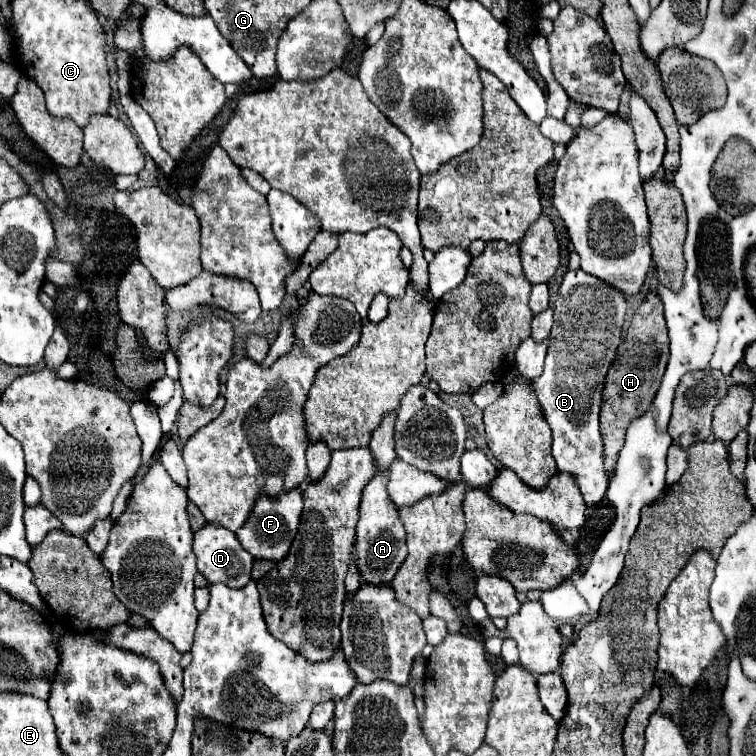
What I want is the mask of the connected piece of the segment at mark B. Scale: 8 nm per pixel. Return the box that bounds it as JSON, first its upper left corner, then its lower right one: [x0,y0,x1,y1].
[524,270,626,506]

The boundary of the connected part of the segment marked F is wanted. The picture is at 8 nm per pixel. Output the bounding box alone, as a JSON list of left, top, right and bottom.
[236,488,302,562]

